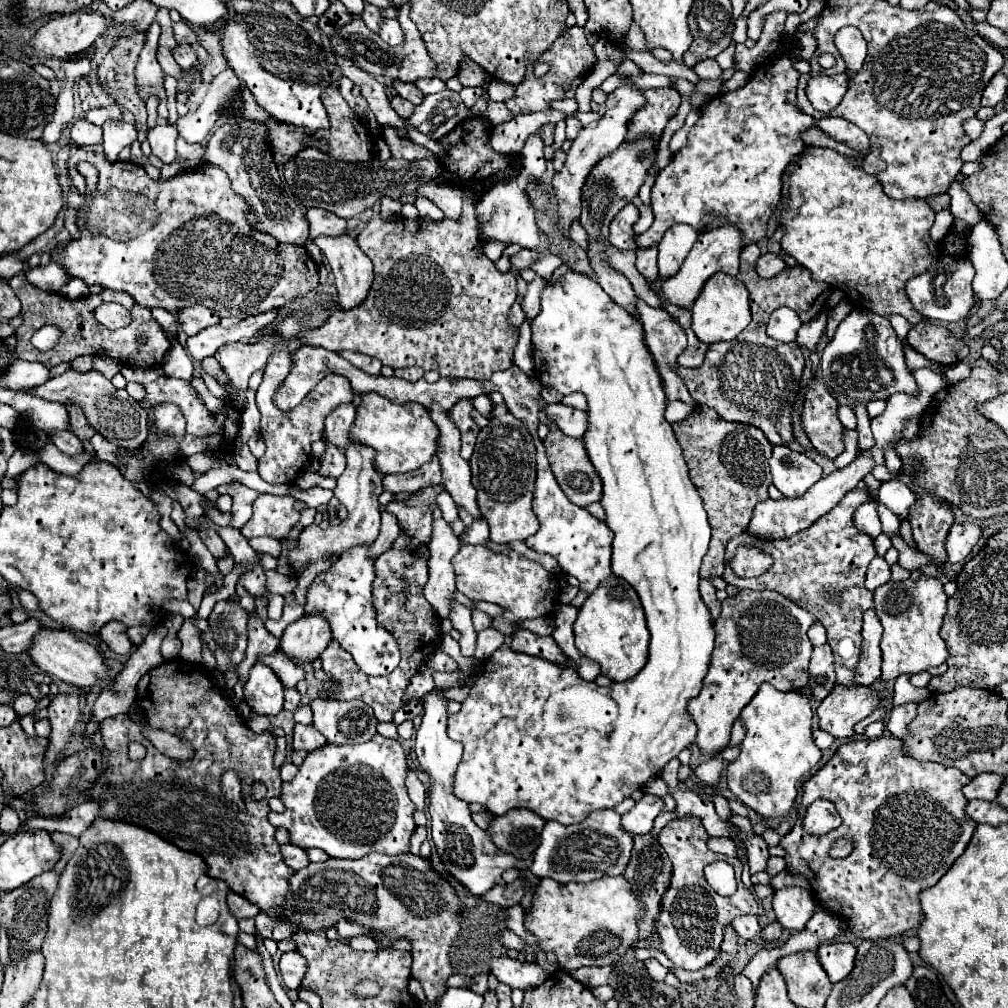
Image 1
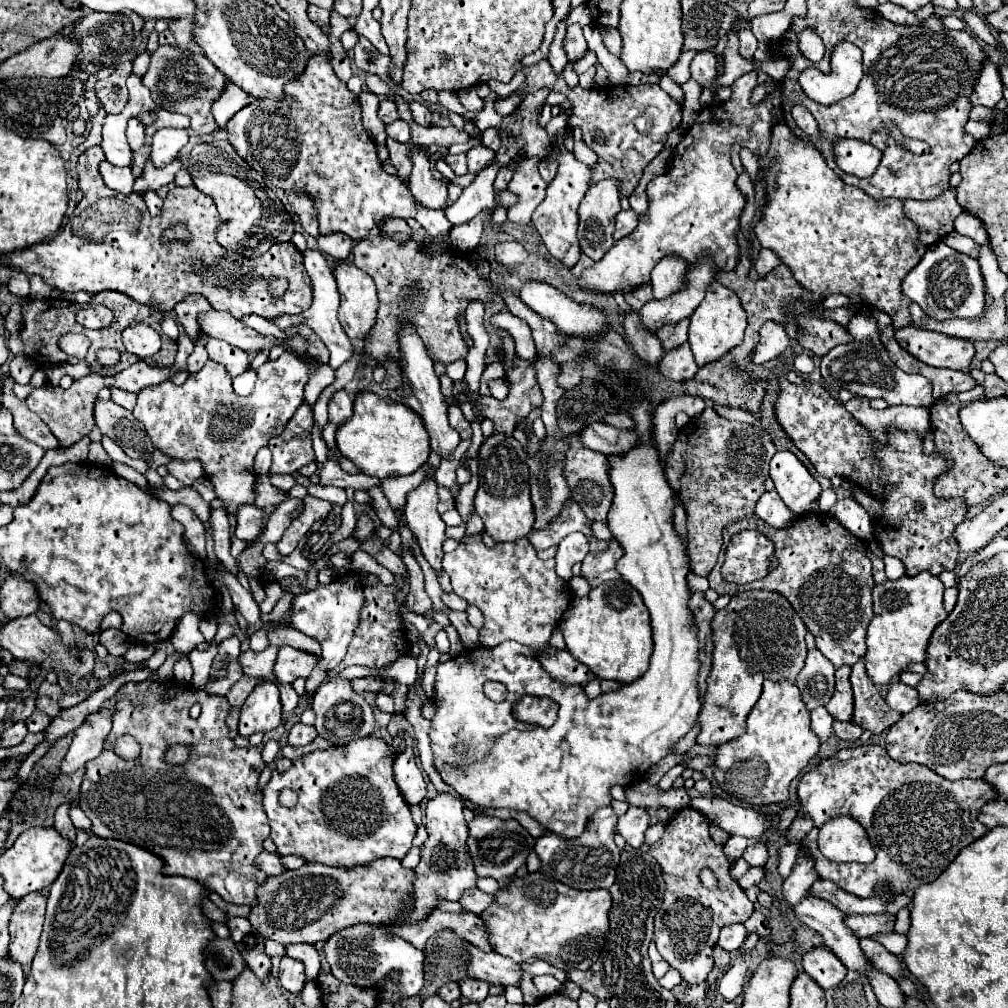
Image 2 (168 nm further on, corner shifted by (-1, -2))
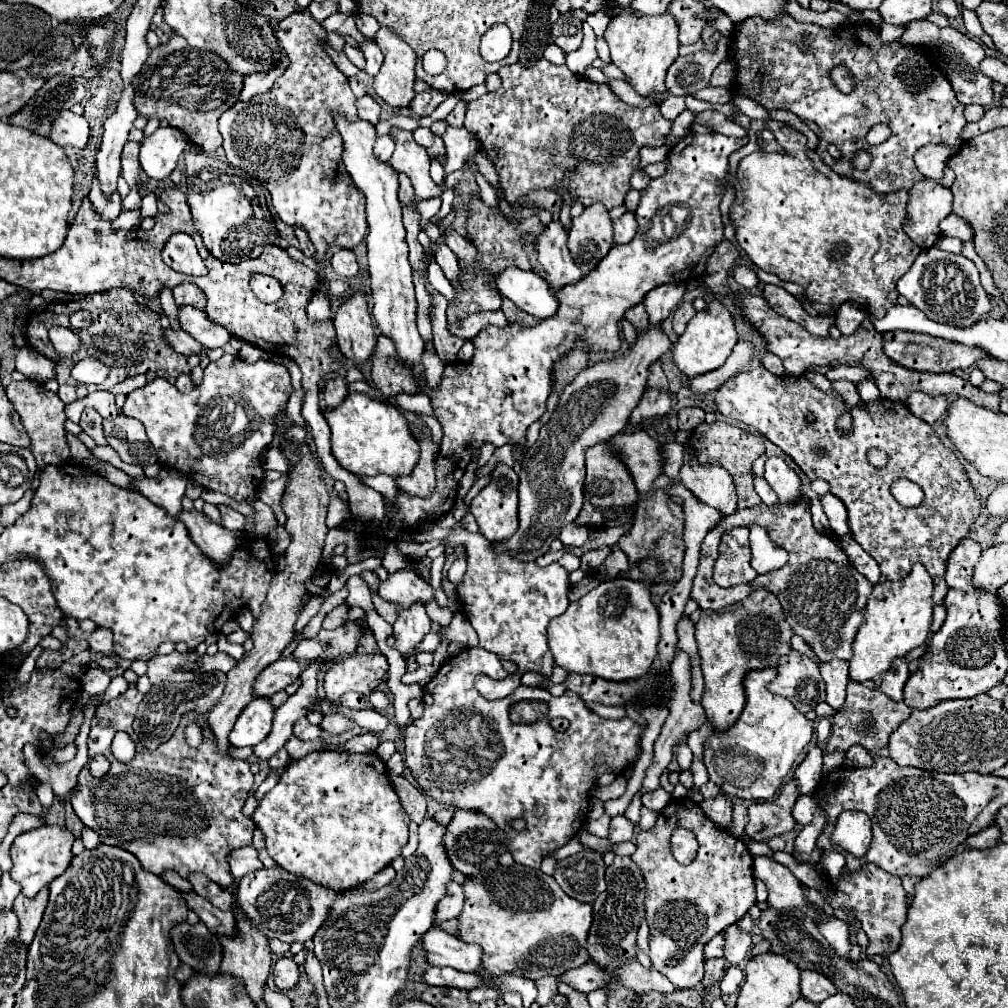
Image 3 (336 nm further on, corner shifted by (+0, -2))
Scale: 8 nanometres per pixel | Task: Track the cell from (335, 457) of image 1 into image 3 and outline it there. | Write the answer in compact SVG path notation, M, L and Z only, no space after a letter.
M354 292L340 304L334 316L334 328L340 352L356 366L364 364L374 354L376 334L364 292Z

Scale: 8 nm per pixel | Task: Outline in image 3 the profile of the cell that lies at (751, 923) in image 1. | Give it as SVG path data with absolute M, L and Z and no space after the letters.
M718 934L704 946L704 958L720 958L722 954L724 954L724 938L722 934Z

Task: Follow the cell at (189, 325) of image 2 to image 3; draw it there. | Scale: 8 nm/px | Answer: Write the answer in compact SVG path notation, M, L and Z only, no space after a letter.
M188 282L178 284L178 286L174 286L172 292L174 292L174 300L176 300L178 306L190 304L190 306L194 306L198 310L204 310L204 306L206 306L204 292L198 286L194 286L194 284L188 284Z

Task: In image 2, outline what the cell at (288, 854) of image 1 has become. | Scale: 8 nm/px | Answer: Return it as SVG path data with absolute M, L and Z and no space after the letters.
M261 852L255 858L255 864L269 876L279 876L279 874L283 874L287 870L283 866L283 858L281 858L279 852Z

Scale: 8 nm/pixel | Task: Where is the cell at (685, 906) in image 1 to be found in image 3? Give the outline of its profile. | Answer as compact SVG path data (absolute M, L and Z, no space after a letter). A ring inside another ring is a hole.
M674 798L660 814L654 828L640 832L636 836L636 852L632 860L638 864L644 884L646 884L646 920L650 926L650 960L654 970L664 974L676 988L696 988L704 976L704 946L710 938L718 932L728 928L730 924L738 922L754 904L756 904L756 890L754 890L754 876L752 876L752 854L748 852L746 844L740 838L728 834L714 826L702 808L690 798ZM674 828L688 828L698 838L698 856L688 866L678 864L670 852L670 834Z

